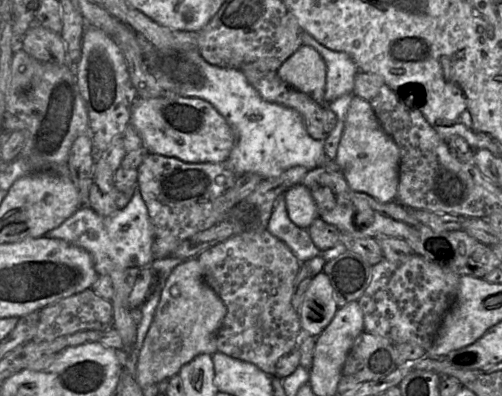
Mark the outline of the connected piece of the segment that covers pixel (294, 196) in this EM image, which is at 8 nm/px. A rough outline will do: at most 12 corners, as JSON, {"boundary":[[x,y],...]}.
{"boundary":[[302,183],[284,198],[288,216],[307,229],[318,218],[317,205]]}

